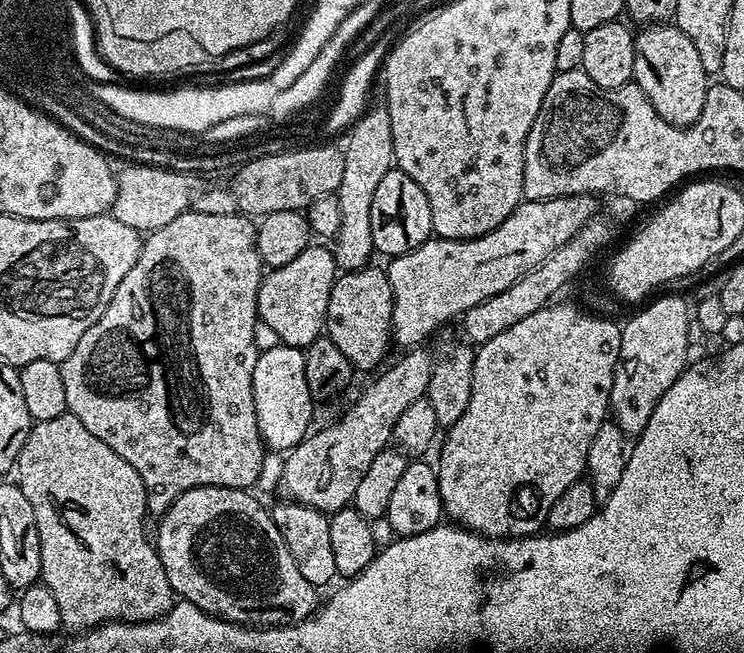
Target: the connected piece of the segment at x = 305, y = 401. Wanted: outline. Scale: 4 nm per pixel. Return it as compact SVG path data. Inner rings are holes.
M282 343L276 348L261 351L257 355L252 375L252 398L260 439L264 441L265 449L272 451L273 448L279 454L284 454L301 444L313 427L314 405L312 391L306 386L303 351Z

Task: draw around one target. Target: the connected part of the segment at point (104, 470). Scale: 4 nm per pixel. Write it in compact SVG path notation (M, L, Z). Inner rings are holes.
M66 411L58 418L46 418L33 423L32 429L28 431L26 442L18 454L14 465L14 480L20 485L22 494L34 506L34 522L38 526L38 538L40 539L40 580L54 594L58 602L58 610L62 614L62 625L65 629L73 628L73 633L83 634L93 628L99 628L105 622L127 622L129 624L142 624L149 620L159 620L165 612L173 608L174 593L170 582L166 578L166 570L156 553L156 546L153 541L144 534L144 515L150 509L148 491L144 488L142 478L126 458L114 454L102 438L94 438L74 413Z

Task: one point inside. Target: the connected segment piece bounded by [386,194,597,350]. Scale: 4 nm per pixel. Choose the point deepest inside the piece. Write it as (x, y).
(441, 279)

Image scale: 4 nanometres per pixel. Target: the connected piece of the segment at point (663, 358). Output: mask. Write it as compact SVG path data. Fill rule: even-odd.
M664 294L661 300L648 302L653 304L645 303L645 308L628 325L623 325L620 357L610 393L610 416L625 437L639 436L646 422L650 422L650 414L654 414L654 406L658 406L662 394L678 382L689 363L686 330L689 329L690 304L684 299L680 294Z

